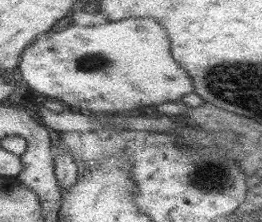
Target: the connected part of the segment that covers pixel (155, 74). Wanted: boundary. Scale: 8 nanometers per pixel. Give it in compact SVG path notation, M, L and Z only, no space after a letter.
M127 18L91 28L69 25L59 32L51 33L48 38L31 42L23 48L20 59L17 75L25 80L31 90L86 113L134 113L148 105L181 102L179 100L184 94L193 93L193 83L189 75L169 54L167 34L163 32L161 24L151 18Z

